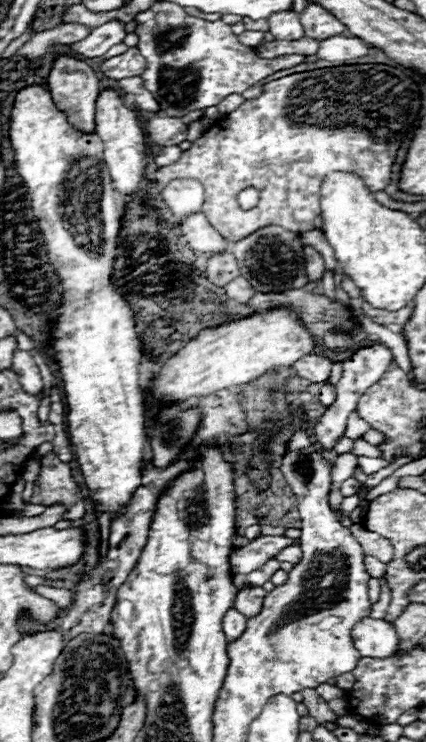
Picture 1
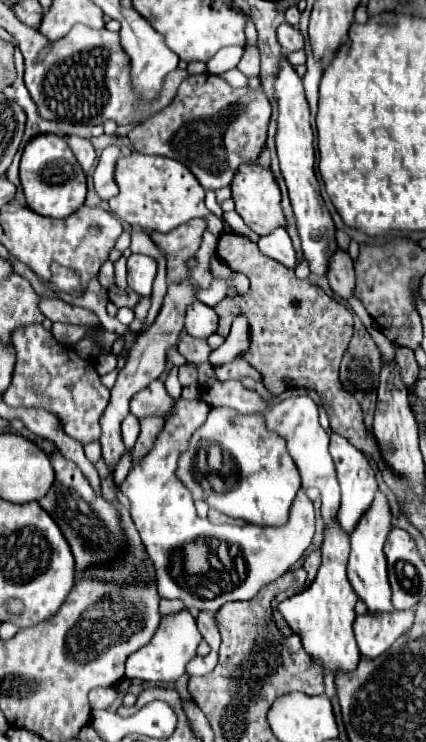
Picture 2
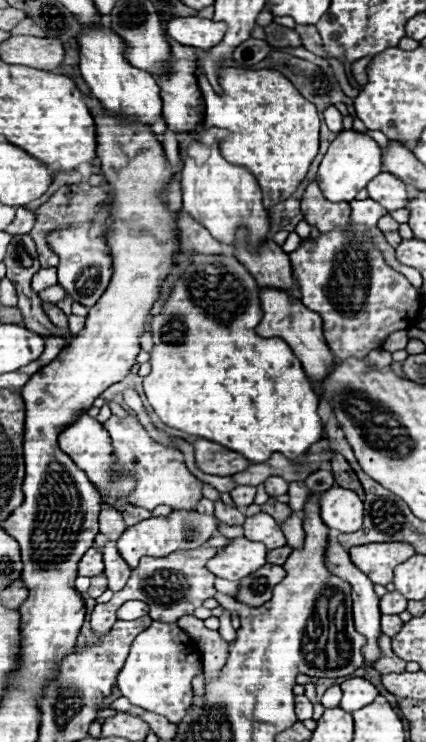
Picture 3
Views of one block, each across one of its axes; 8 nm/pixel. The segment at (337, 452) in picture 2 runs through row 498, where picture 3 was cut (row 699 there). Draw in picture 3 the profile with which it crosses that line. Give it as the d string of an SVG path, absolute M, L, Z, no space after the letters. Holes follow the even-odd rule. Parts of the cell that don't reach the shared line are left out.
M350 678L350 680L342 682L340 688L344 692L340 708L346 712L354 712L358 708L364 708L366 704L370 704L378 696L378 690L364 678Z

